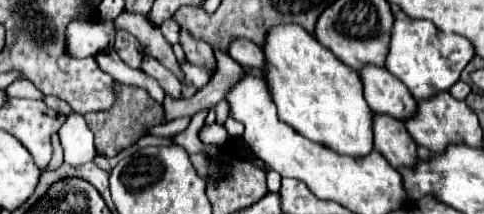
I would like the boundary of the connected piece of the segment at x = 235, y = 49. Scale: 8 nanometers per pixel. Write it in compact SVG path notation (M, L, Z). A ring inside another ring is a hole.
M238 38L230 44L228 54L242 66L260 68L260 72L264 74L264 80L266 80L266 54L258 44L254 44L246 38Z

